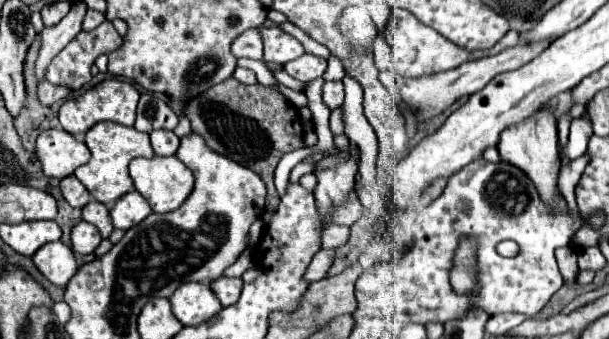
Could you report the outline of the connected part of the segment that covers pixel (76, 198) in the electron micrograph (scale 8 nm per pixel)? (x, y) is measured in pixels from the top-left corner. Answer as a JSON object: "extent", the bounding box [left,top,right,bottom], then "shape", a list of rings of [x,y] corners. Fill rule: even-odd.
{"extent":[60,175,90,209],"shape":[[[74,175],[62,179],[62,181],[60,181],[60,189],[62,189],[64,199],[66,199],[72,207],[82,209],[82,207],[90,201],[90,193],[86,191],[86,187],[84,187]]]}

